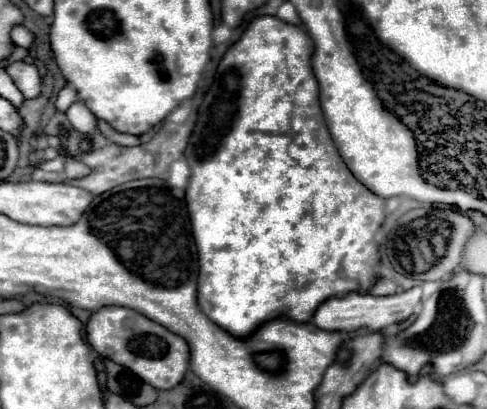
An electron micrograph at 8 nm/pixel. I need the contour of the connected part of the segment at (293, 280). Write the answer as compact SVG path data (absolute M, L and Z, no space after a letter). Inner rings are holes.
M257 16L249 22L245 32L241 34L241 40L237 40L221 58L217 66L217 78L213 82L213 88L203 98L203 104L199 106L199 116L195 130L191 134L189 146L185 150L185 160L191 166L191 178L187 186L187 208L193 228L193 238L199 252L199 308L221 328L225 328L229 334L237 338L245 338L261 326L263 322L277 318L279 314L297 320L307 322L315 308L331 298L331 296L343 296L347 292L367 292L377 278L379 258L369 258L369 254L363 254L365 246L369 246L375 238L375 232L385 220L385 200L367 190L353 174L347 170L343 158L339 156L331 134L327 130L321 106L319 106L319 84L311 68L311 36L289 22L279 20L277 16Z

